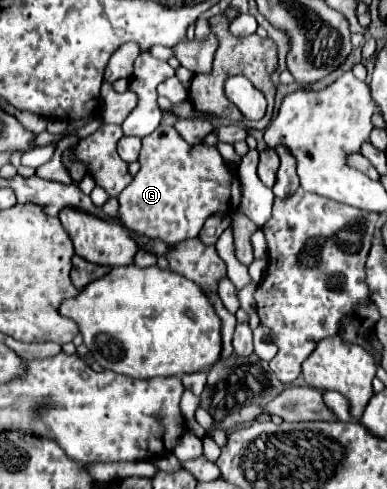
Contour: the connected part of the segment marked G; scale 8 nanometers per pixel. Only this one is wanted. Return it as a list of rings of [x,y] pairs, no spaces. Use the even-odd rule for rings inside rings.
[[[161,124],[143,138],[139,164],[141,170],[133,182],[117,196],[119,220],[139,236],[175,244],[185,238],[195,238],[207,216],[239,210],[241,182],[221,158],[217,146],[191,146],[173,126]]]

